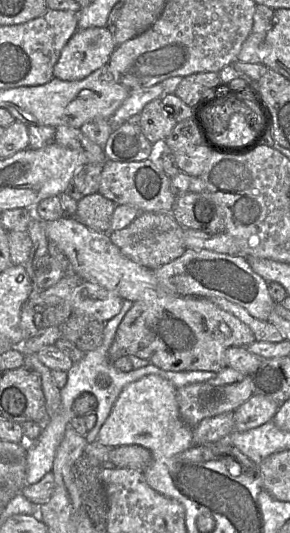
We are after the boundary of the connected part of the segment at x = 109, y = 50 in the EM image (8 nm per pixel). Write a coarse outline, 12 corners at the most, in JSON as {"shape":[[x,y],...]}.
{"shape":[[78,29],[53,77],[81,80],[106,66],[112,29]]}

